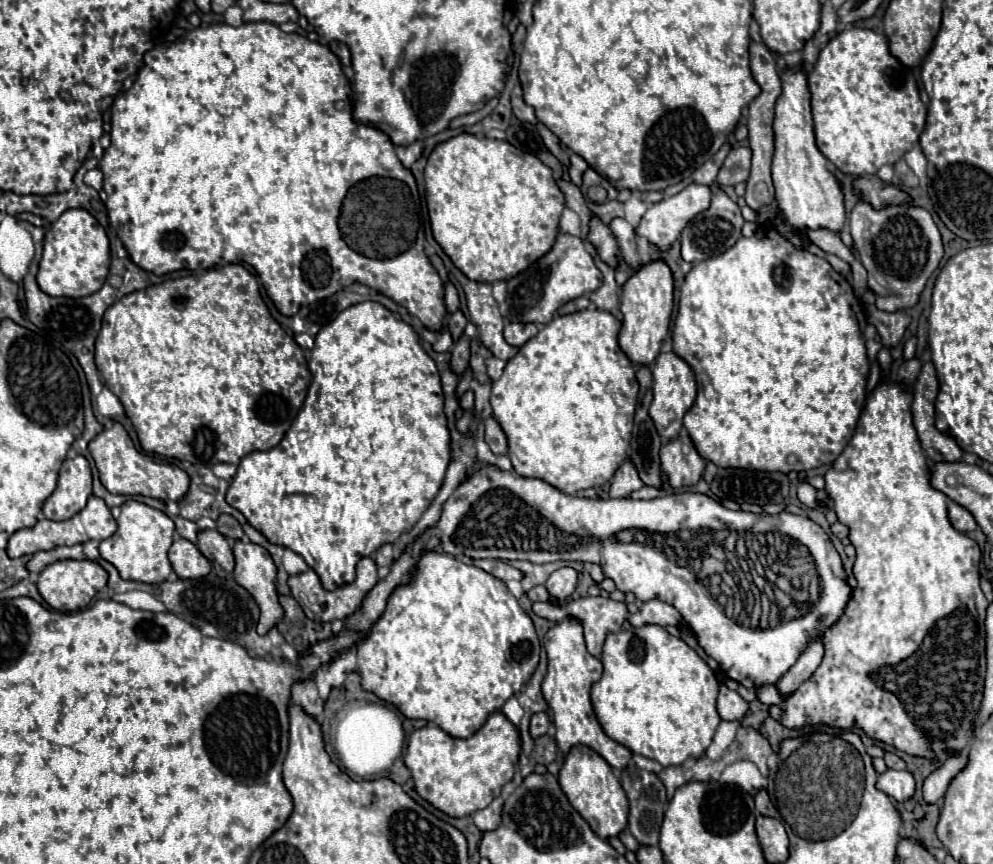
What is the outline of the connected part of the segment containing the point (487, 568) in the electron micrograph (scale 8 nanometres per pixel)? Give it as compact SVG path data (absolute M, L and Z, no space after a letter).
M474 560L474 566L482 568L484 572L500 578L502 582L508 582L508 580L522 580L524 574L520 570L516 570L514 566L502 562L502 560Z

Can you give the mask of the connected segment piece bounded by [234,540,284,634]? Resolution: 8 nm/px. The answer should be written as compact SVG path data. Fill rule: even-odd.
M246 540L234 542L234 558L236 558L234 580L240 582L240 586L244 590L248 590L252 594L252 598L256 600L256 606L260 608L260 618L258 618L256 632L258 634L266 634L268 630L278 626L278 622L284 618L284 610L282 610L282 606L278 602L278 592L276 592L276 586L274 586L276 566L274 566L270 554L262 546L256 546L256 544L246 542Z

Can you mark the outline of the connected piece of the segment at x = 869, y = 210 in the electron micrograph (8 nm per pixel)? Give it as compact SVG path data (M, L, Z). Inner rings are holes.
M858 200L850 212L850 232L860 252L860 262L868 272L868 286L876 294L876 306L886 312L912 308L944 256L942 236L928 210L902 204L888 204L876 210L866 200Z

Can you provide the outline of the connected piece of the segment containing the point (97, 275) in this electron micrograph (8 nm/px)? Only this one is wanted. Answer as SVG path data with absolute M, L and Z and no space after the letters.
M66 210L46 232L38 286L48 296L84 298L102 288L110 266L110 244L104 228L86 210Z

